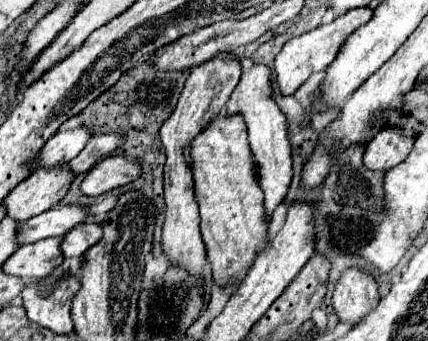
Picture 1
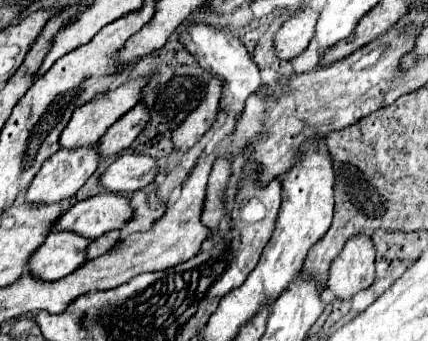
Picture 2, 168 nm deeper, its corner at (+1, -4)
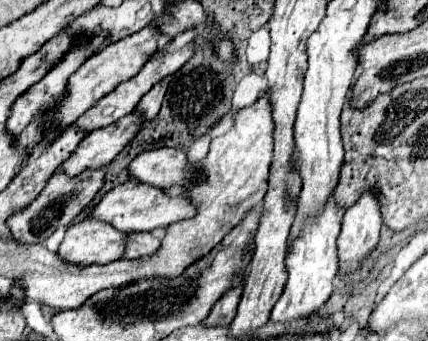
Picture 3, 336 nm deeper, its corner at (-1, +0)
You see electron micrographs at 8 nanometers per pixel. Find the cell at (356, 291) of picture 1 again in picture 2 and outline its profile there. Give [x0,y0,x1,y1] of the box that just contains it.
[328,233,376,301]

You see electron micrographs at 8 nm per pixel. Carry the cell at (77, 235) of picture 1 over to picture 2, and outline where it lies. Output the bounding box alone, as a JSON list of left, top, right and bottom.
[88,231,122,259]

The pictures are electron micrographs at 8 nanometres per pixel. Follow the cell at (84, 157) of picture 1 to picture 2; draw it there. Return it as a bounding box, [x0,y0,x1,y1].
[98,103,148,157]

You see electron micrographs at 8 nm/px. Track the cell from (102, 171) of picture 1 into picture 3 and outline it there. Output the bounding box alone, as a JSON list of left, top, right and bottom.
[128,147,196,187]

